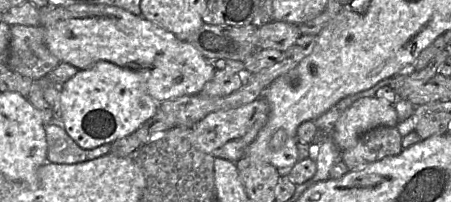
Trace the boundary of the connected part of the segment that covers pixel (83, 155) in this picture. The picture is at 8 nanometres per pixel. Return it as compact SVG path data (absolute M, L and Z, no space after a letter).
M60 123L45 127L47 162L53 164L77 164L94 160L111 153L112 144L104 144L91 150L80 148L66 133Z

